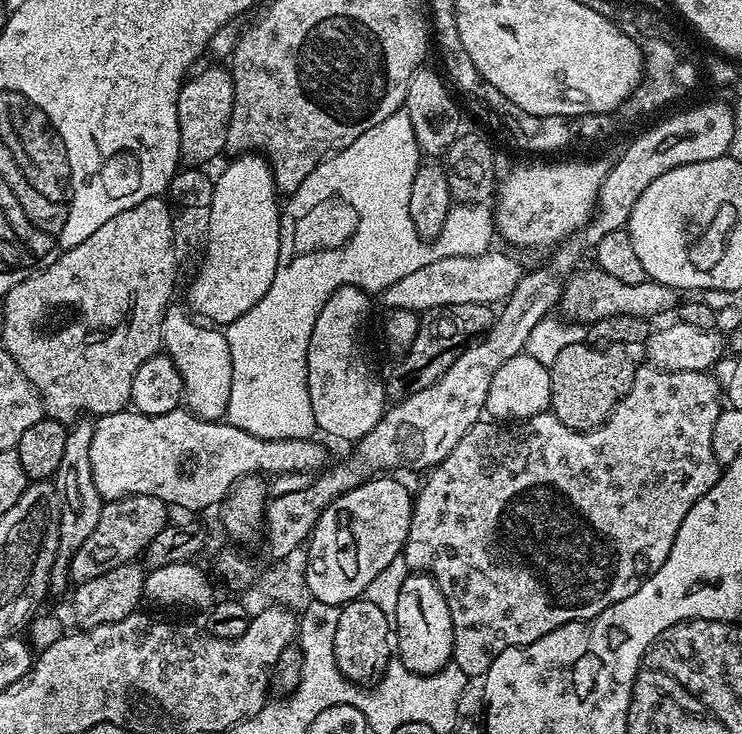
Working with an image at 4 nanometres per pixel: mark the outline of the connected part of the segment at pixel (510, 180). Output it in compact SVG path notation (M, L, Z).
M552 158L549 164L520 164L508 177L501 179L498 184L498 191L494 196L494 228L497 233L500 232L509 240L512 244L521 244L524 248L540 248L543 244L547 246L555 246L560 243L561 240L567 240L568 237L576 235L581 228L585 228L589 220L592 219L596 206L600 198L600 187L602 182L606 178L609 165L603 164L600 160L554 160L558 158Z

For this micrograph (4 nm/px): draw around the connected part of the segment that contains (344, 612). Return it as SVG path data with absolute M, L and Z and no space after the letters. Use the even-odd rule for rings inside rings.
M369 598L352 600L338 614L338 630L334 630L334 658L346 679L353 682L375 682L384 675L388 661L394 656L394 640L390 635L390 616Z

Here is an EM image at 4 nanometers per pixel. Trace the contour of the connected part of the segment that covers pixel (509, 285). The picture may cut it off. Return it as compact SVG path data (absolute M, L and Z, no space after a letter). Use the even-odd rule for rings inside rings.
M489 250L477 256L443 256L432 260L419 270L406 274L406 278L386 286L384 291L379 293L378 300L385 304L385 309L405 308L417 314L426 313L431 308L458 306L466 302L499 305L507 301L514 286L518 286L522 267L520 268L514 257L496 251Z

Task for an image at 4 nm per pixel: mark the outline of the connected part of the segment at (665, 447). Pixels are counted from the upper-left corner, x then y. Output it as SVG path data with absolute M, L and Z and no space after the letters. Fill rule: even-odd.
M651 362L645 365L645 368L644 365L637 367L632 389L621 398L618 406L614 406L607 420L591 432L579 432L577 428L566 426L551 411L536 415L536 428L528 428L532 426L524 422L497 422L492 418L477 420L466 434L462 434L462 442L458 442L445 460L427 473L428 481L421 486L420 493L415 493L402 560L412 567L409 569L413 573L433 576L442 590L452 619L452 660L456 668L468 677L483 677L502 650L526 646L550 634L550 630L558 630L558 626L563 624L592 620L602 610L614 606L614 602L630 598L630 594L637 592L645 580L660 569L662 562L670 558L674 538L686 514L690 514L694 502L698 502L698 498L702 498L718 482L722 466L714 456L714 446L710 446L710 434L714 434L714 422L718 422L718 414L722 410L721 381L719 384L711 371L666 370Z

